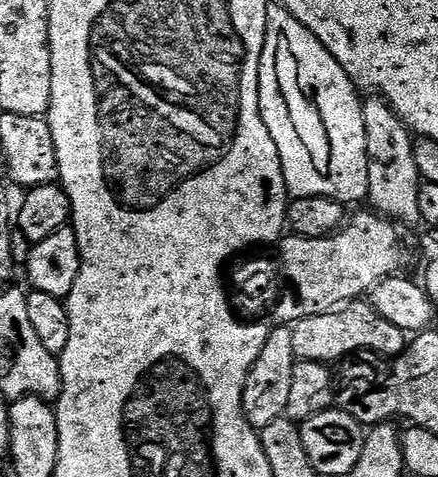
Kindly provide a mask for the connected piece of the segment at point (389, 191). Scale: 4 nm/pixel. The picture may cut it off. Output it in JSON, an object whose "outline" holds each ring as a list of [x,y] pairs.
{"outline":[[[369,95],[364,98],[361,114],[363,115],[363,131],[367,135],[367,187],[370,205],[380,216],[402,226],[418,224],[421,221],[419,215],[419,187],[422,185],[419,167],[415,167],[415,155],[413,154],[414,134],[407,128],[406,122],[399,119],[399,115],[392,109],[380,95]]]}

